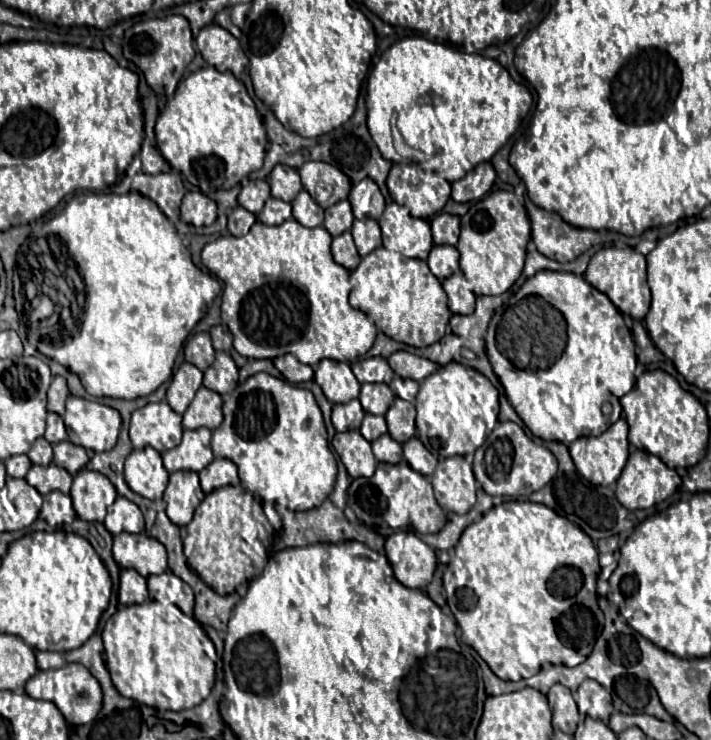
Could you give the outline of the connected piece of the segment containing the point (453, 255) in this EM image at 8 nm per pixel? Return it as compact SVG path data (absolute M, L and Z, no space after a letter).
M433 246L427 264L435 278L449 278L459 270L459 252L455 246Z

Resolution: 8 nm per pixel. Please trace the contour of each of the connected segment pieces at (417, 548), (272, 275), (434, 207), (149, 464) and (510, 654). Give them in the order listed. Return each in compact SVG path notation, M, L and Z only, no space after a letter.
M399 530L385 540L385 554L393 566L395 578L407 588L427 588L437 568L433 548L415 532Z
M289 218L287 222L279 224L279 226L267 226L267 224L261 224L261 222L255 222L251 226L251 230L245 234L245 236L221 236L217 238L215 242L209 242L203 252L201 252L201 260L203 264L209 268L211 274L215 274L223 284L223 304L221 304L221 320L229 326L229 332L233 334L233 348L245 356L245 358L277 358L277 356L283 356L283 354L295 354L299 358L299 362L307 364L307 366L315 366L319 360L323 358L329 358L329 360L339 360L339 362L353 362L357 360L359 356L363 356L375 342L375 336L377 336L377 326L375 322L371 322L361 310L355 310L350 304L349 298L353 290L350 281L350 272L353 270L345 270L343 266L339 266L333 256L331 256L331 234L327 234L327 230L323 226L317 226L317 228L305 228L301 226L299 222L295 222L293 218Z
M393 164L387 176L391 198L407 206L415 218L435 216L451 196L451 184L435 172L425 172L417 164Z
M147 446L133 450L125 460L125 482L133 492L147 500L157 500L167 488L169 472L161 462L161 454Z
M507 500L483 514L479 522L465 528L453 548L443 582L447 590L447 604L461 628L461 640L475 648L499 678L517 682L521 678L531 678L547 662L577 666L591 654L593 632L589 644L589 628L595 630L595 626L591 626L591 618L587 618L587 614L563 612L579 602L595 614L595 620L603 618L596 589L599 570L597 548L591 538L579 530L579 526L555 514L545 504Z

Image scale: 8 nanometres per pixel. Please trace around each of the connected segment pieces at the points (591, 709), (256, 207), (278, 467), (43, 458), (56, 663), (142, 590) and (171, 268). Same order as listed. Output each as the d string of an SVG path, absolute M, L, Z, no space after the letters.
M585 680L579 686L579 690L575 692L575 702L577 702L581 714L591 716L601 722L607 722L609 716L613 714L611 694L595 680Z
M249 180L249 182L241 188L241 192L239 192L239 204L241 204L245 210L257 214L257 212L261 212L263 204L267 202L269 196L271 196L271 194L269 194L269 184L267 184L267 180Z
M267 372L249 376L229 396L225 396L223 422L213 430L211 450L217 458L227 458L237 466L239 480L253 496L269 504L281 504L293 512L321 506L321 502L331 494L337 476L337 460L329 450L327 430L313 394Z
M39 438L33 448L29 450L27 454L31 458L33 464L41 464L41 466L49 466L51 464L51 458L53 458L53 450L51 450L51 444L45 440L45 438Z
M37 650L35 656L37 656L37 666L39 666L39 670L63 668L63 666L65 666L63 654L59 654L59 652L41 652L41 650Z
M121 570L119 582L119 602L123 606L143 604L147 598L147 580L135 570Z
M79 192L67 201L65 207L51 222L43 226L47 234L57 234L75 258L75 264L85 286L85 304L79 320L73 322L71 332L77 336L69 340L51 342L39 340L37 350L47 358L57 360L75 372L83 388L95 398L123 398L133 400L155 392L165 380L171 378L177 352L181 350L185 338L191 334L195 324L203 318L205 308L221 292L217 278L201 272L193 260L191 252L183 246L177 236L175 226L167 222L167 216L143 194L115 194L112 192Z

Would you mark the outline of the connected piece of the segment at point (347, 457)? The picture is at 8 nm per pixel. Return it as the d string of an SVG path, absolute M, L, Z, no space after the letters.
M351 430L351 432L335 434L331 444L351 478L359 478L359 476L369 478L375 472L377 460L371 452L371 444L359 432Z

